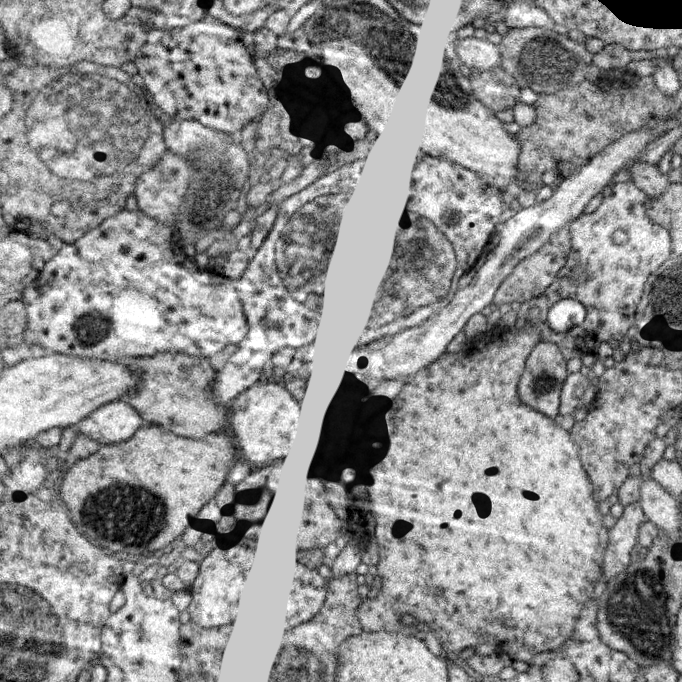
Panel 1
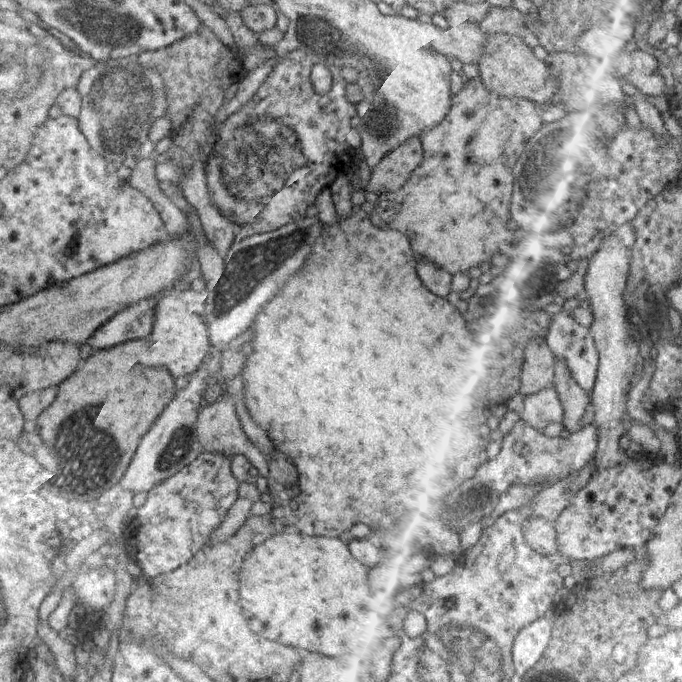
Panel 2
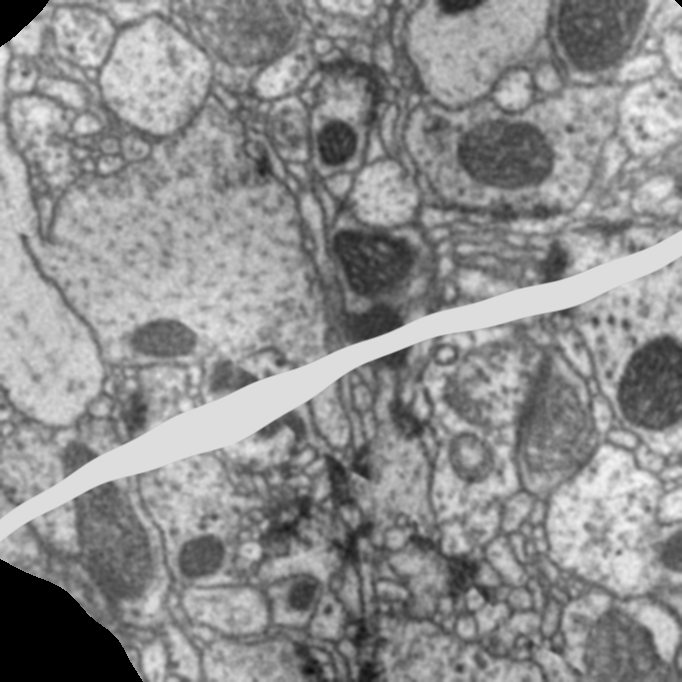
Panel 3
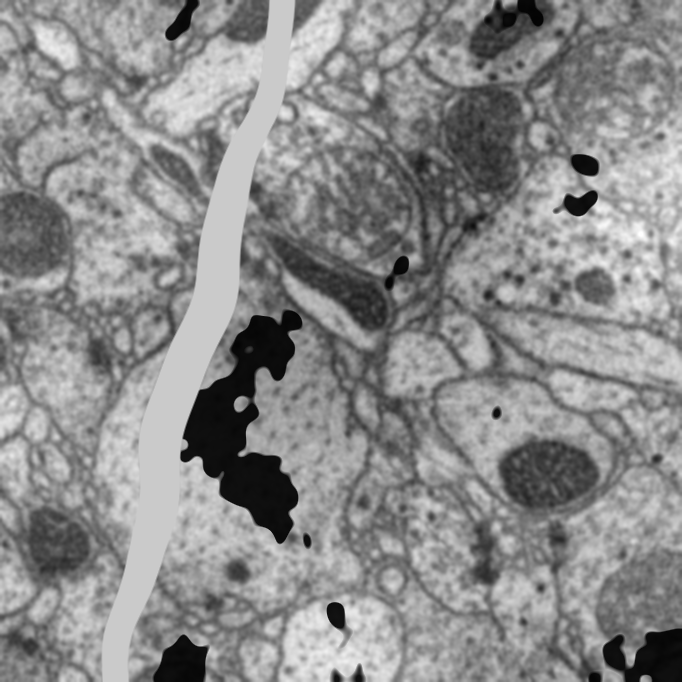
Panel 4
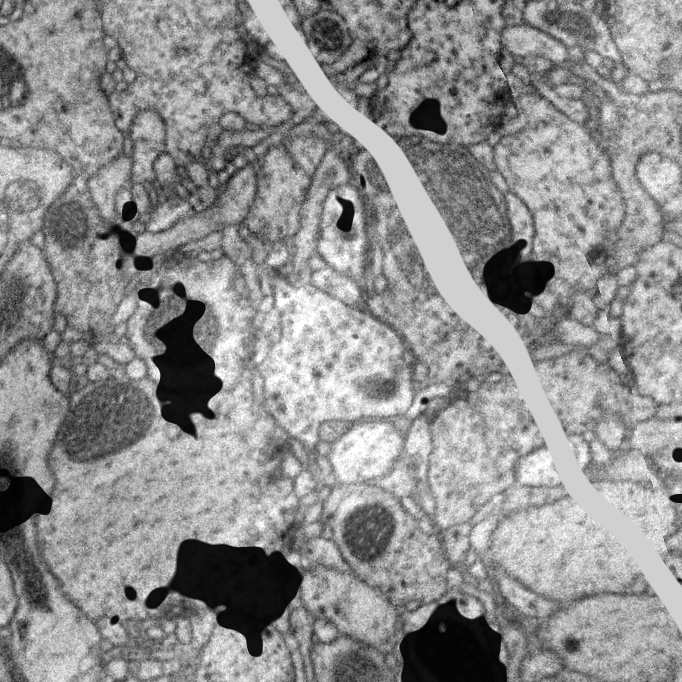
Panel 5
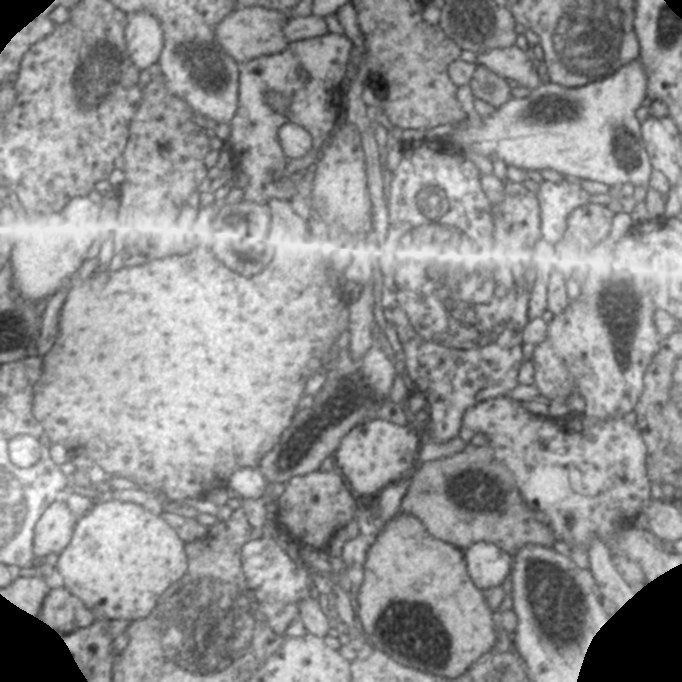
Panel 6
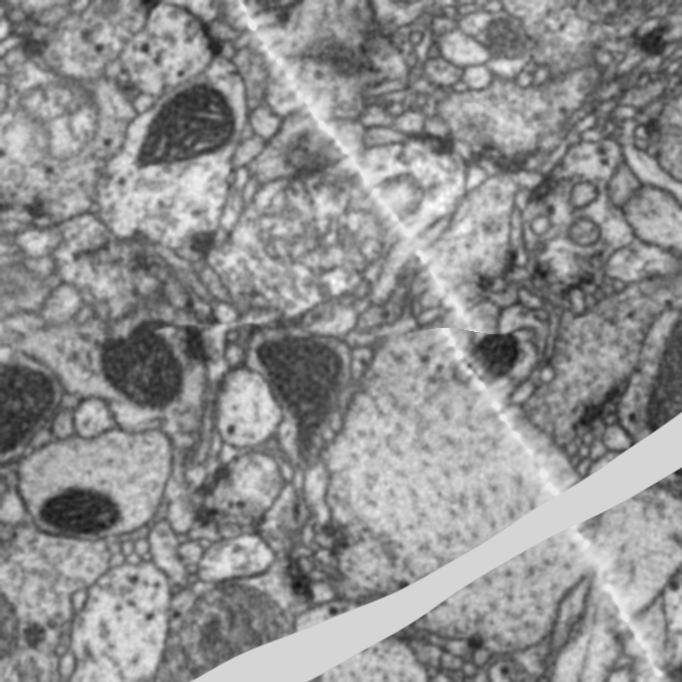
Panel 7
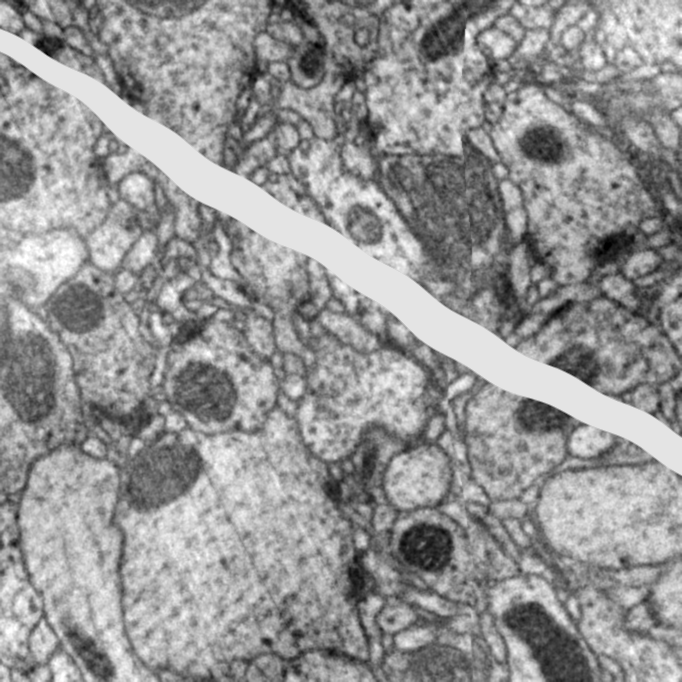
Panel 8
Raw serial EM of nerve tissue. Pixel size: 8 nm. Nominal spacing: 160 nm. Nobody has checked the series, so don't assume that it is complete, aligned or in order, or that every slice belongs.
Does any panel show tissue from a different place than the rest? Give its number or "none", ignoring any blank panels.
none

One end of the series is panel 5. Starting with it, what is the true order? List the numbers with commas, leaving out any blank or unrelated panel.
5, 8, 3, 7, 6, 1, 4, 2

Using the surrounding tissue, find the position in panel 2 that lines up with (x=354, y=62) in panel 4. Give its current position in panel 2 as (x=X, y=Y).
(x=245, y=20)

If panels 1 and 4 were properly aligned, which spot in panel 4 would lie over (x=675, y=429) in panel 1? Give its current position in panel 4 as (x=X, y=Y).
(x=8, y=371)

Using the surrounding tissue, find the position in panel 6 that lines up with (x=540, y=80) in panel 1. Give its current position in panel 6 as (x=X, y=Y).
(x=470, y=42)

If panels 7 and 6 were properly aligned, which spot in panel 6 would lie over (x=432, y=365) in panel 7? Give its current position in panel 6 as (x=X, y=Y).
(x=271, y=288)

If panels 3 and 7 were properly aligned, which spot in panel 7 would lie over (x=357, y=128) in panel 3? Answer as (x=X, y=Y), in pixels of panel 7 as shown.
(x=234, y=478)

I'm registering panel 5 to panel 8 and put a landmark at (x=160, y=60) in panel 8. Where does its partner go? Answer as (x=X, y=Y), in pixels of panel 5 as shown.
(x=166, y=25)

